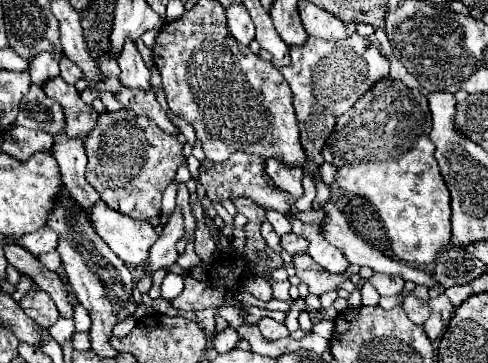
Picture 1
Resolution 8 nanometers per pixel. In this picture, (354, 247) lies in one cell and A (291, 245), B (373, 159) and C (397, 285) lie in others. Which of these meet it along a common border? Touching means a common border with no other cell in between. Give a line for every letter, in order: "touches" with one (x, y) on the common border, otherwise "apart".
A: apart
B: touches (408, 263)
C: touches (390, 275)

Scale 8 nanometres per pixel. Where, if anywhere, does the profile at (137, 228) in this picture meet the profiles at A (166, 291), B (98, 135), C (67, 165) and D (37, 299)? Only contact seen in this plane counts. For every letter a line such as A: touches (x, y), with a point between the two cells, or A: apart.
A: apart
B: touches (122, 213)
C: touches (93, 205)
D: apart

